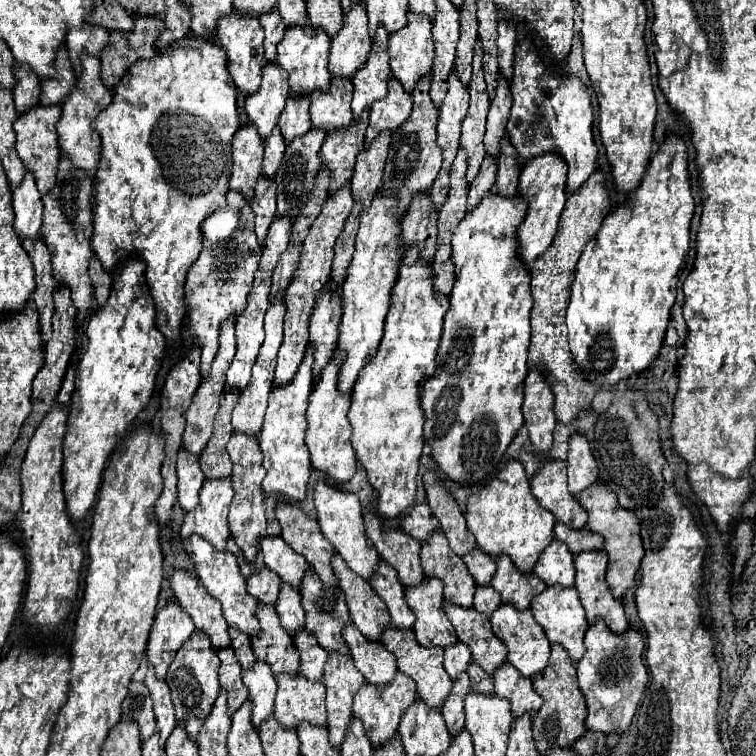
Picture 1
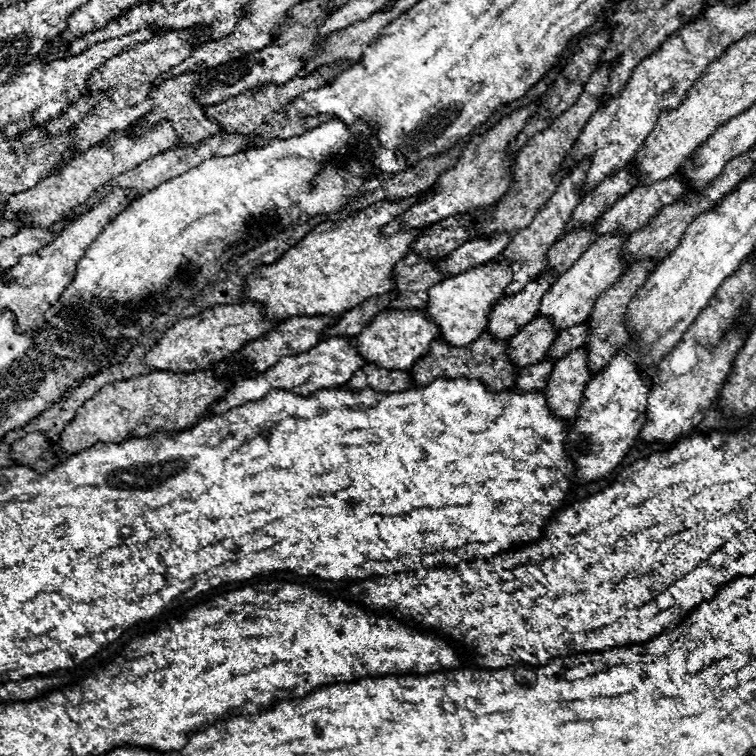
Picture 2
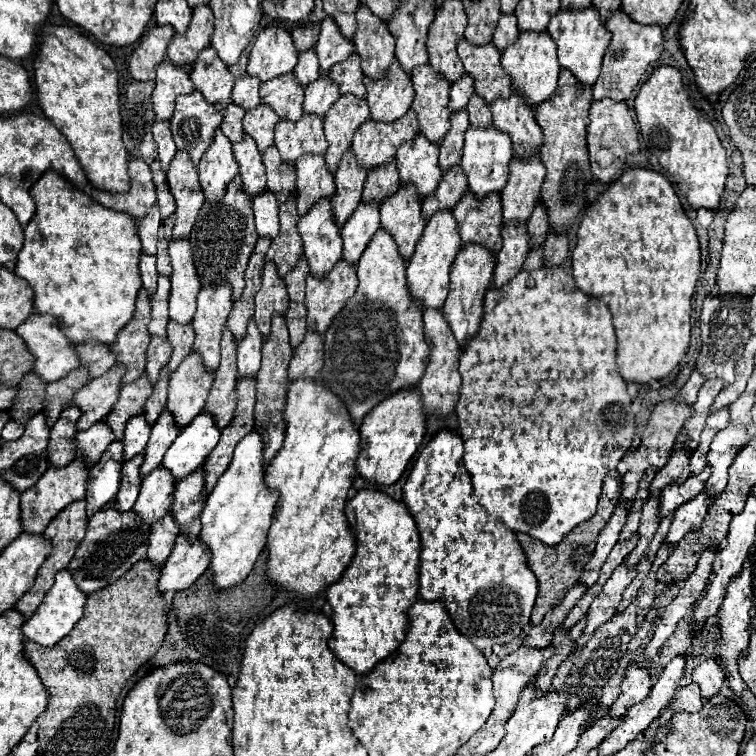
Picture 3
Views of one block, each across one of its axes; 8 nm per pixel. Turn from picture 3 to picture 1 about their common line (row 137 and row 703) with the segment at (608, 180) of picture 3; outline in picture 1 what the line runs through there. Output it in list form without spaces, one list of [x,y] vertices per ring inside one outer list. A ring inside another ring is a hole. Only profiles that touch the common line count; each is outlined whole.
[[[598,618],[596,624],[588,628],[584,644],[586,654],[576,668],[578,668],[578,686],[588,704],[586,728],[604,734],[626,732],[648,684],[648,672],[642,664],[644,640],[632,628],[626,630],[626,634],[616,636],[608,630],[604,620]]]

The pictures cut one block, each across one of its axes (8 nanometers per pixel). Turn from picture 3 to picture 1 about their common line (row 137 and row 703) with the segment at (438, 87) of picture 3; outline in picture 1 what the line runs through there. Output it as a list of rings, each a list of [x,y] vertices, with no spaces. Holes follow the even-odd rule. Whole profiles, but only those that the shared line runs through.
[[[396,626],[386,628],[380,642],[384,644],[386,650],[390,650],[396,656],[398,670],[408,674],[416,682],[420,700],[426,702],[430,708],[442,708],[442,704],[446,702],[446,698],[448,698],[448,694],[452,690],[452,680],[450,680],[450,676],[446,674],[446,670],[442,666],[444,652],[440,648],[424,648],[424,646],[420,646],[416,642],[412,630],[402,630],[402,628],[396,628]]]

